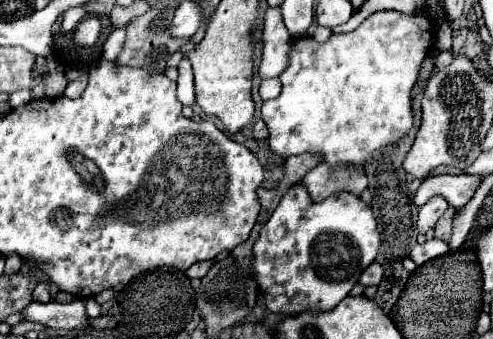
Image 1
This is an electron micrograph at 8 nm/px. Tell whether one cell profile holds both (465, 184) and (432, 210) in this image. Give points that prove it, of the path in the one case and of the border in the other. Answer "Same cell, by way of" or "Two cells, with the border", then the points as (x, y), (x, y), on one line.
Two cells, with the border (420, 208), (435, 195), (443, 196), (450, 206)

